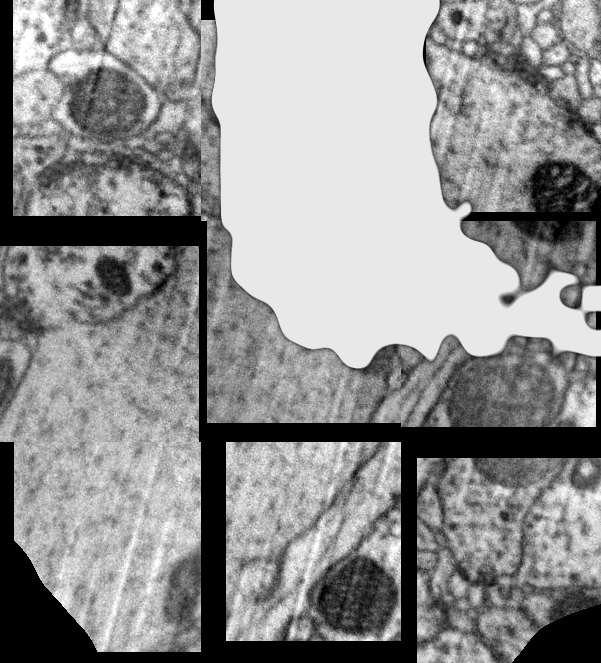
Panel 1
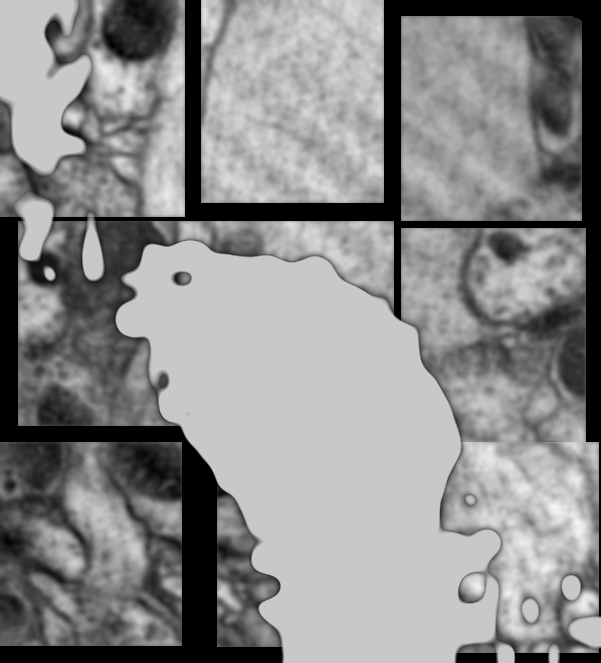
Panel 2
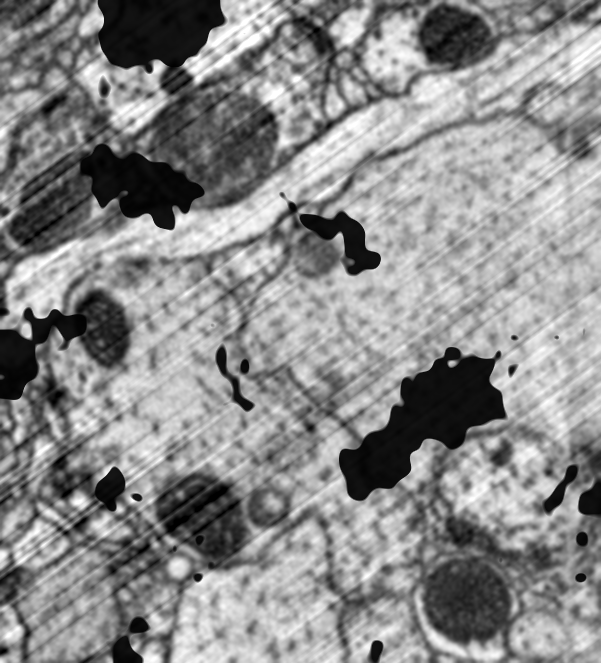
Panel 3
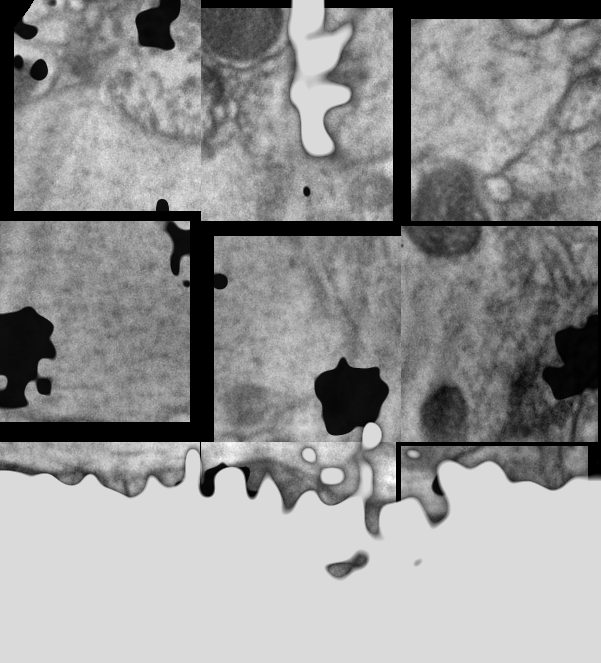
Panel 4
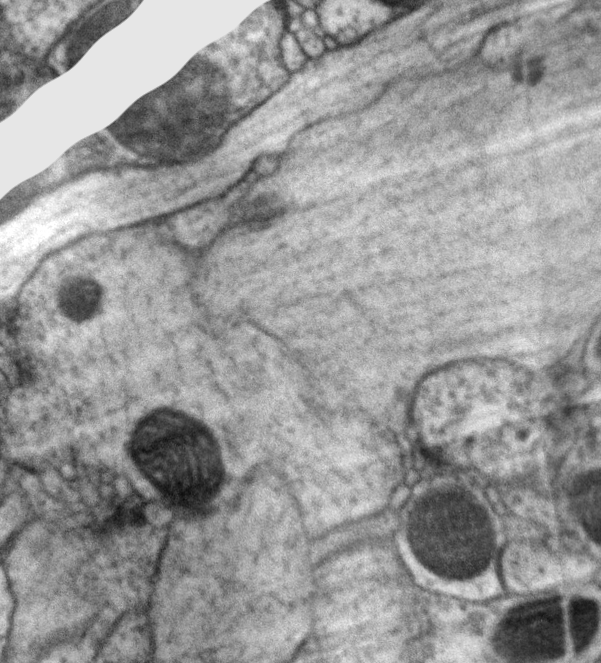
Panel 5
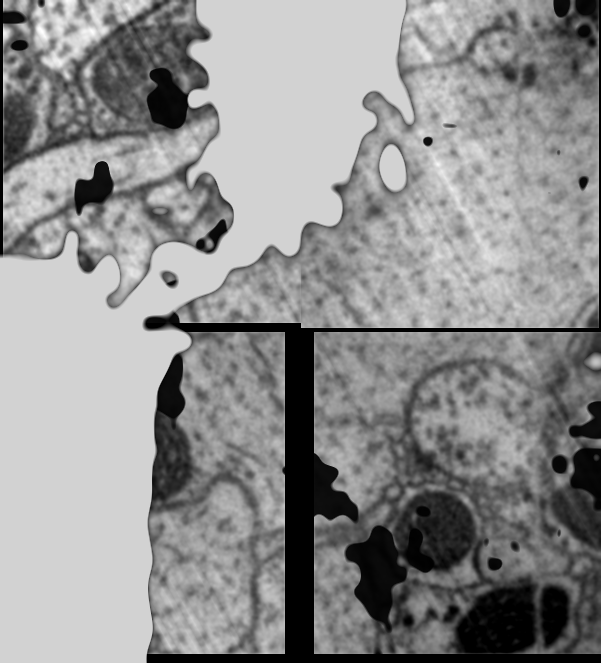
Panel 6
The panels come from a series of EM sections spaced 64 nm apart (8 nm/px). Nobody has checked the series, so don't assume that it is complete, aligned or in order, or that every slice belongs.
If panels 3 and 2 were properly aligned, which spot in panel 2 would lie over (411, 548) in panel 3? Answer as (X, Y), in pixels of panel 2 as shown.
(525, 376)

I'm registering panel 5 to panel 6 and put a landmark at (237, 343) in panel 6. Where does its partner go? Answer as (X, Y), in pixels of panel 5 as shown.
(263, 346)

